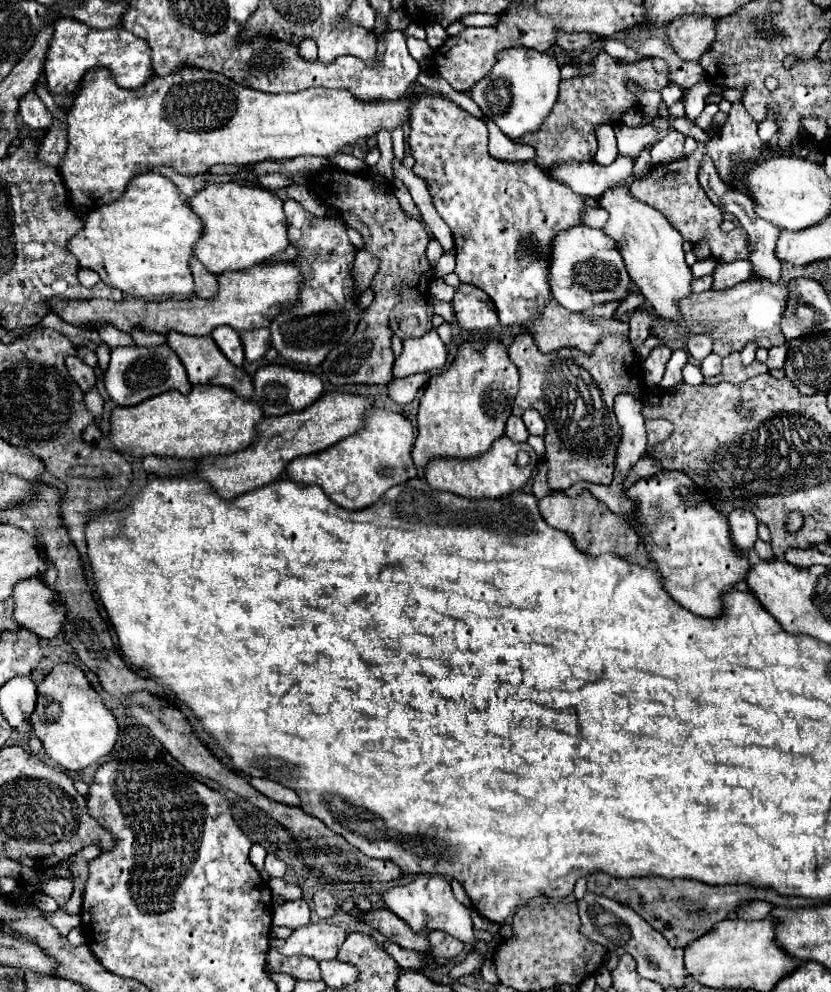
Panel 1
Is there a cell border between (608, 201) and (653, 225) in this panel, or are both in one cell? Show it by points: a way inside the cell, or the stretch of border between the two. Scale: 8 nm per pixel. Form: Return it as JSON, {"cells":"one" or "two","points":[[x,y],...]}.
{"cells":"one","points":[[633,210]]}

